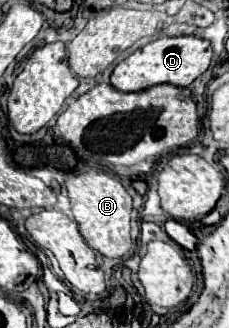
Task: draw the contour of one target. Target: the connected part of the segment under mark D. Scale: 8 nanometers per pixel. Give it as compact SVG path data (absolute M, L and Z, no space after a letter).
M180 35L180 37L160 37L142 49L134 51L128 59L116 65L112 71L110 83L120 91L144 91L148 87L170 83L176 87L188 87L196 77L200 77L212 59L212 47L206 39L196 35Z

